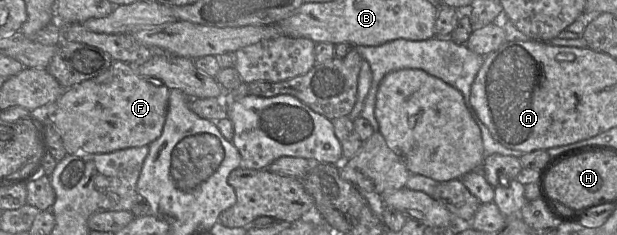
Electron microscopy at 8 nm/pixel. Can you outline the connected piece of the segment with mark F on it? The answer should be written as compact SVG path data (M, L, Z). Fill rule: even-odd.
M114 60L111 74L112 80L108 83L86 80L65 89L56 101L43 110L43 115L58 131L67 154L111 153L130 147L149 146L162 134L170 89L156 77L141 77L133 66L122 61Z

